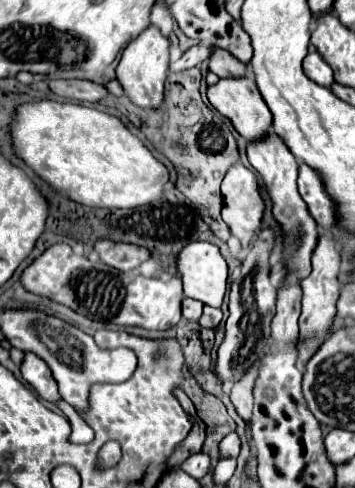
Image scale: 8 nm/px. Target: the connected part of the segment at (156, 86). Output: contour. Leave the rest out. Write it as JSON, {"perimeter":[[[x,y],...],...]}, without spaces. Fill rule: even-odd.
{"perimeter":[[[150,24],[138,38],[134,38],[116,68],[116,78],[120,80],[126,96],[140,108],[158,108],[164,100],[164,80],[168,76],[168,46],[170,40]]]}

